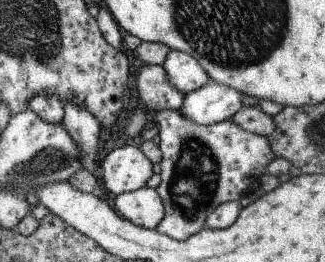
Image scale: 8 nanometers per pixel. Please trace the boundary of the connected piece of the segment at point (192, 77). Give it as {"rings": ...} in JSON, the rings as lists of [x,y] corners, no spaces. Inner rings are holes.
{"rings":[[[170,50],[161,66],[169,80],[169,86],[184,95],[201,88],[208,79],[195,58],[185,52]]]}

